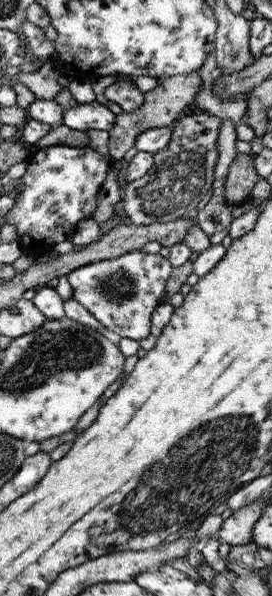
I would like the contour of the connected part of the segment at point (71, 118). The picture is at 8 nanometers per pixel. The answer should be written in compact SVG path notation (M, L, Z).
M97 100L78 104L64 112L62 125L66 125L75 131L104 130L110 131L115 125L114 113Z

